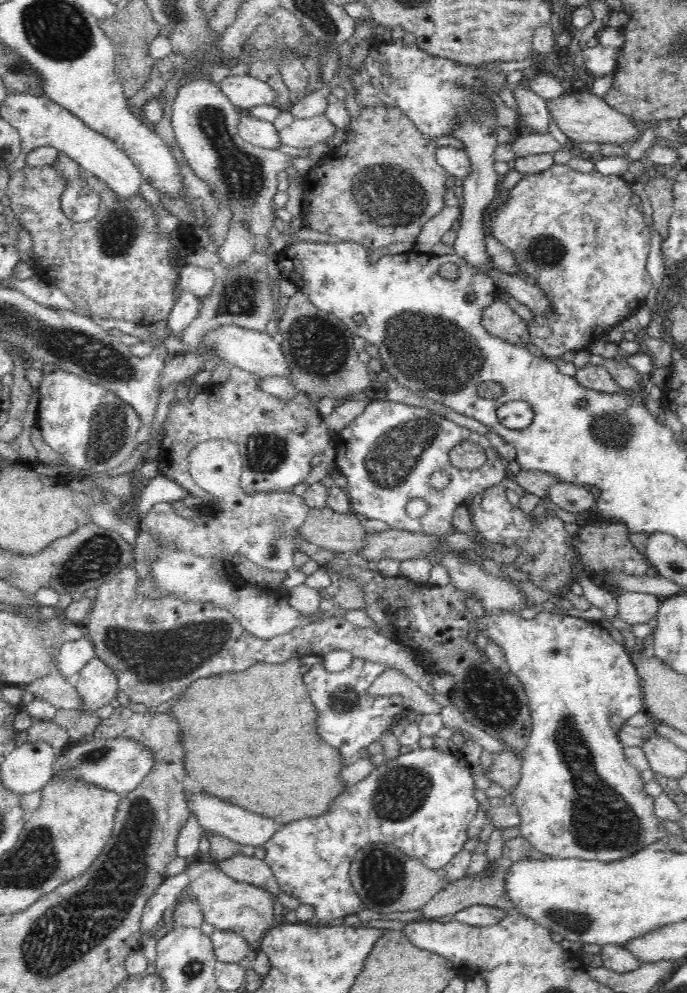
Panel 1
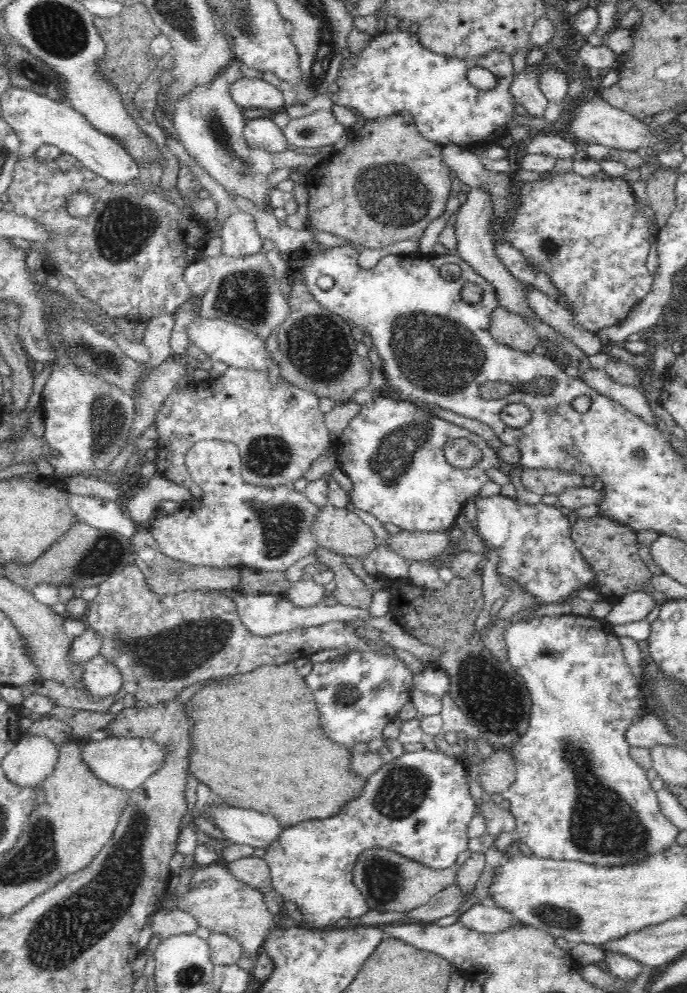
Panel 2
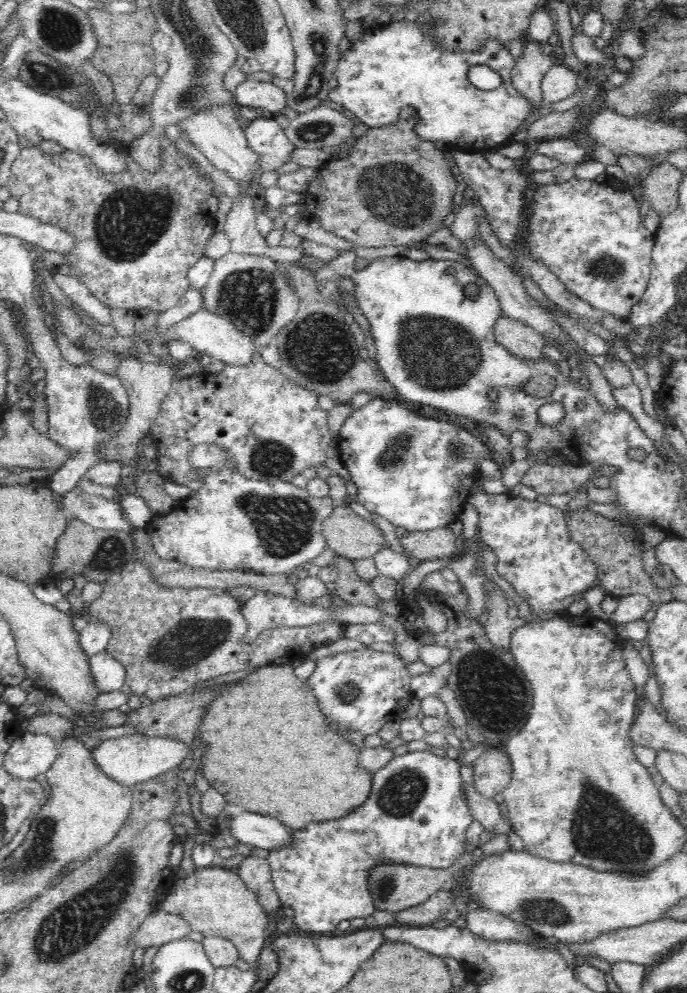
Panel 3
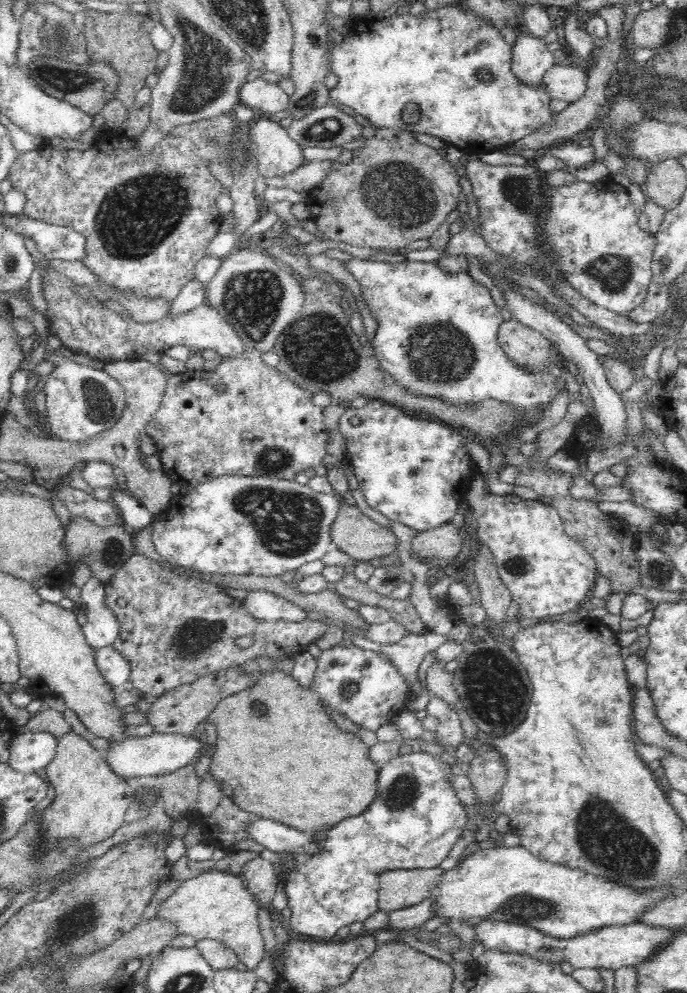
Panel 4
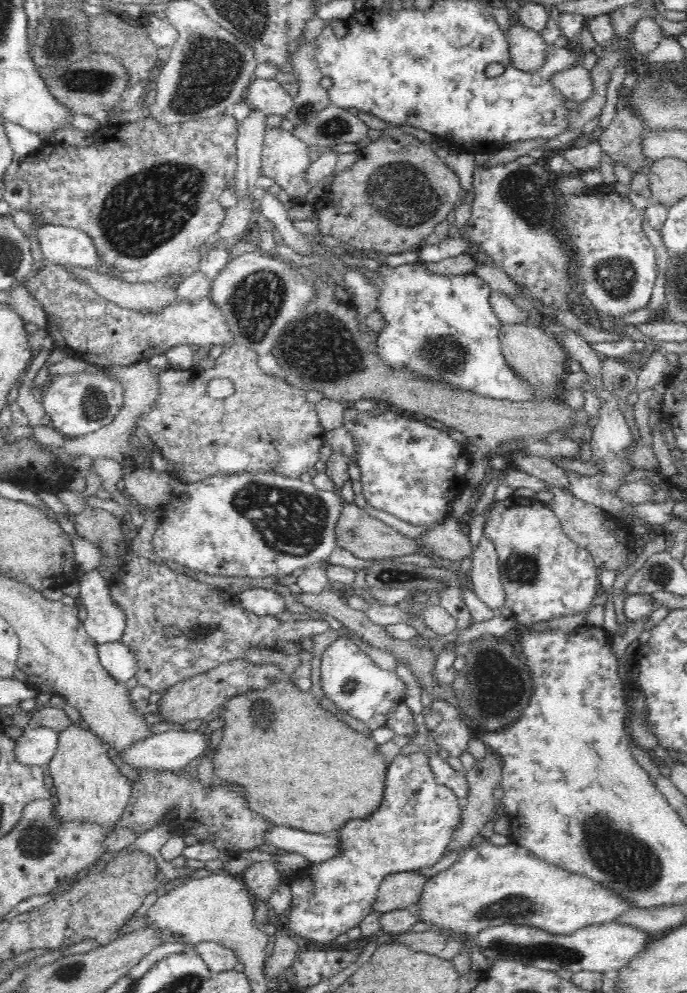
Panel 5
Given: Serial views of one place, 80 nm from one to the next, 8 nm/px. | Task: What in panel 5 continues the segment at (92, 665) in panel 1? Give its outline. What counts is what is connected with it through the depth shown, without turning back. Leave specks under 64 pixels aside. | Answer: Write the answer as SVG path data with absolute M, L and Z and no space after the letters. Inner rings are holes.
M114 641L99 644L101 664L111 673L113 678L126 682L135 678L139 672L139 661L124 642Z

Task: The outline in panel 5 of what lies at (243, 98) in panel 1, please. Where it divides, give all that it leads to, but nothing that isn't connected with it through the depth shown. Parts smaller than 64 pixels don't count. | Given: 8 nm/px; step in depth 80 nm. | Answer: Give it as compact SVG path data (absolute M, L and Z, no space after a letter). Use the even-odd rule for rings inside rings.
M254 78L245 92L244 100L258 110L276 116L286 116L294 106L293 96L276 79Z

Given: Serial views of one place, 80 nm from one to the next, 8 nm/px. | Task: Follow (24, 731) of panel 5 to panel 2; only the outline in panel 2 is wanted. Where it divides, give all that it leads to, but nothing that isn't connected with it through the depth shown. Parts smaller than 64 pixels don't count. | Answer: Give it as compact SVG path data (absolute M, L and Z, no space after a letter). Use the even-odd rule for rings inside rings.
M27 732L3 758L2 767L9 780L32 791L52 774L58 757L59 747L54 741Z

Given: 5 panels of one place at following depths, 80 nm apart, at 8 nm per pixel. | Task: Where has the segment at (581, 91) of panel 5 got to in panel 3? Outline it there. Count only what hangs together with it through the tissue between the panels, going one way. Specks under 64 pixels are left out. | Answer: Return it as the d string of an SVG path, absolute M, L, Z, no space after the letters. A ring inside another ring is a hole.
M563 64L553 65L542 79L541 98L545 104L566 100L580 90L578 82L580 82L580 76L576 70L566 68Z

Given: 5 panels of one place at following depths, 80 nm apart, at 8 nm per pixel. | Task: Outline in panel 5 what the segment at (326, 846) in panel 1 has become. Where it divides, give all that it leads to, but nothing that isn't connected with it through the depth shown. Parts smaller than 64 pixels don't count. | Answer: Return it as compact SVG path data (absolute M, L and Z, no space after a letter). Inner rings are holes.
M422 750L395 756L390 759L388 770L388 794L384 794L384 802L379 810L370 818L352 820L352 824L346 824L340 834L336 834L344 845L342 856L326 860L322 864L309 863L305 870L292 874L288 884L292 894L291 914L284 926L300 938L312 940L316 944L336 940L340 934L359 926L361 920L373 911L377 888L385 876L431 867L445 854L452 833L460 822L462 807L458 795L448 786L436 781L428 757Z

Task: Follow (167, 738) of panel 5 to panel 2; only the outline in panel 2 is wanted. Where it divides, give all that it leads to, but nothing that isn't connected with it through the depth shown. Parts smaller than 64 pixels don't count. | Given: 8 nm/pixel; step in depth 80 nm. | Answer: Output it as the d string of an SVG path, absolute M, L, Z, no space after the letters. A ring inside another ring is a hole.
M108 736L101 741L88 741L82 748L84 761L101 780L127 791L138 788L156 775L171 756L167 744L144 737Z

